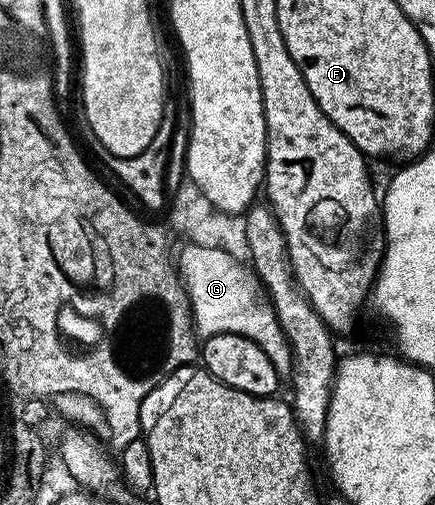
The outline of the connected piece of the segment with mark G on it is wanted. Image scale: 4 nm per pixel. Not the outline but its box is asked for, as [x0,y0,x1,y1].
[177,242,291,378]

